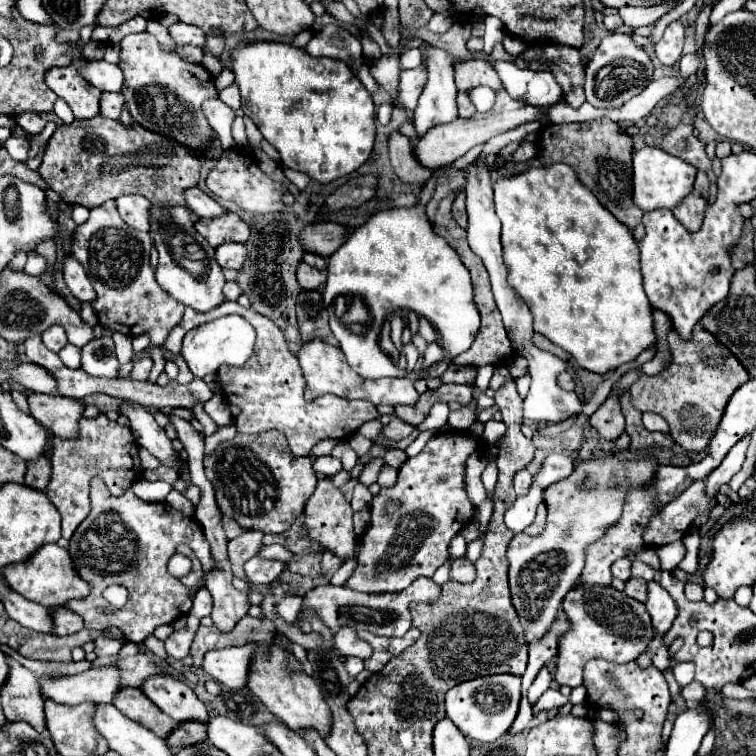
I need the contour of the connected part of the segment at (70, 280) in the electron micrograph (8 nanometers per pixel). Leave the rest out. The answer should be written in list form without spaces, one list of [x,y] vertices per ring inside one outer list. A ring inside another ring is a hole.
[[[66,256],[64,258],[64,280],[70,288],[70,292],[82,300],[82,302],[92,302],[96,298],[96,292],[92,288],[90,278],[86,276],[84,268],[80,262],[76,262],[74,256]]]

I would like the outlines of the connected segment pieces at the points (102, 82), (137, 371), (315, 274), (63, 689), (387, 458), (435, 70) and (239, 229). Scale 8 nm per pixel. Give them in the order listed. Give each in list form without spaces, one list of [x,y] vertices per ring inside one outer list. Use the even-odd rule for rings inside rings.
[[[70,42],[70,46],[72,46],[72,62],[88,84],[98,88],[100,92],[120,92],[122,70],[116,64],[108,64],[106,60],[86,58],[78,42]]]
[[[146,354],[146,356],[142,356],[140,362],[134,366],[130,378],[132,378],[132,380],[138,380],[138,382],[146,382],[150,370],[152,370],[152,358],[150,358],[150,354]]]
[[[302,262],[298,266],[298,284],[304,290],[320,290],[326,284],[326,270],[320,272],[320,270]]]
[[[98,666],[76,676],[40,678],[40,694],[58,704],[80,704],[86,700],[108,704],[118,690],[120,672],[116,666]]]
[[[388,450],[384,456],[382,456],[382,460],[384,460],[384,464],[386,466],[392,466],[392,468],[400,468],[400,464],[404,464],[404,460],[406,460],[406,452],[402,452],[402,450]]]
[[[426,48],[424,50],[424,64],[428,68],[428,82],[418,98],[418,106],[414,110],[414,128],[416,128],[416,138],[424,136],[430,128],[434,128],[436,124],[446,124],[446,122],[452,122],[458,118],[458,108],[456,108],[456,84],[454,84],[454,68],[456,64],[460,62],[466,62],[466,60],[460,60],[458,56],[452,56],[440,48]]]
[[[228,212],[220,218],[210,218],[210,220],[200,218],[194,228],[196,228],[196,232],[200,232],[200,236],[204,236],[208,240],[208,244],[212,248],[218,248],[224,242],[242,242],[244,244],[250,236],[250,226],[236,212]]]

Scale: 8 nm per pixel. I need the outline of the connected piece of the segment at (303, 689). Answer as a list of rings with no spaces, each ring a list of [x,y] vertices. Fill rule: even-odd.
[[[272,644],[272,652],[268,656],[256,658],[252,662],[250,676],[248,676],[248,688],[250,688],[250,692],[256,694],[262,700],[262,704],[282,724],[286,724],[290,730],[294,730],[294,732],[316,730],[322,738],[326,738],[330,734],[330,728],[332,728],[332,712],[330,712],[328,704],[324,702],[324,698],[320,694],[320,688],[304,672],[300,672],[300,674],[288,674],[286,664],[288,664],[286,652],[280,646]]]

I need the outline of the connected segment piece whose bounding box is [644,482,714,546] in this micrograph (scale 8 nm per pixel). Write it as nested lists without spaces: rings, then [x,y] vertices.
[[[694,482],[688,490],[684,490],[676,500],[666,504],[660,514],[656,512],[644,530],[644,540],[650,546],[666,546],[674,540],[680,540],[694,518],[712,508],[712,498],[704,494],[704,482]]]

